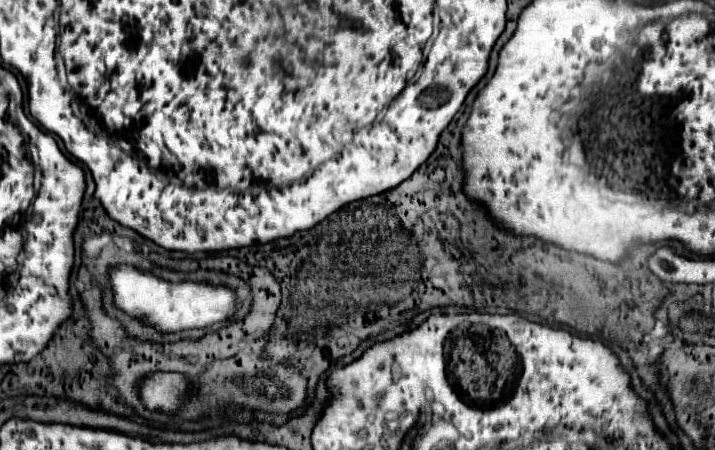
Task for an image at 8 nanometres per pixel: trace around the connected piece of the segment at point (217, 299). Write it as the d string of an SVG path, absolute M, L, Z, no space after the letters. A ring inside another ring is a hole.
M117 266L111 270L111 284L115 292L115 304L137 316L145 318L149 324L157 326L161 332L179 332L187 328L205 328L215 322L225 322L235 312L235 292L231 288L213 288L207 284L181 282L169 284L153 274L139 272L133 266Z

